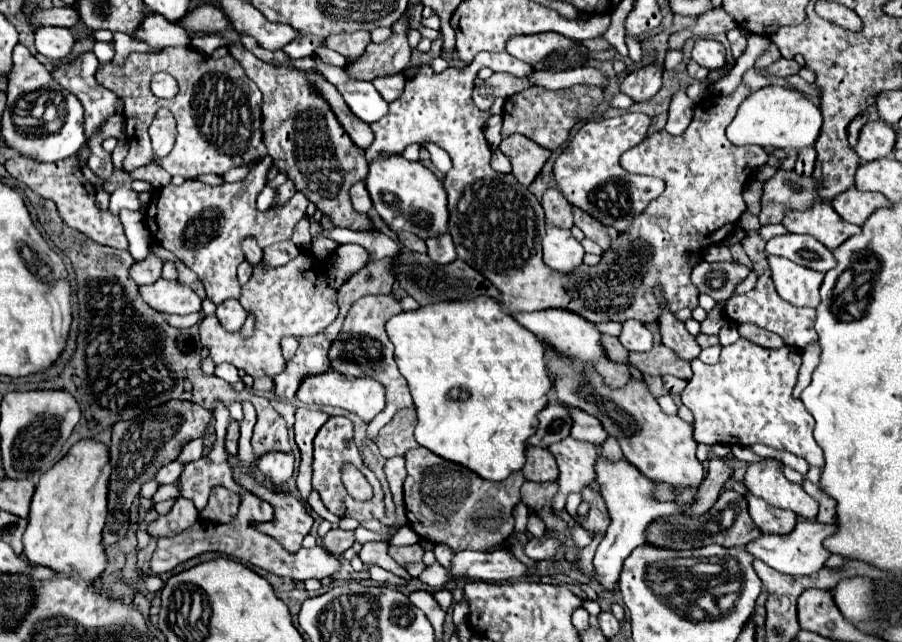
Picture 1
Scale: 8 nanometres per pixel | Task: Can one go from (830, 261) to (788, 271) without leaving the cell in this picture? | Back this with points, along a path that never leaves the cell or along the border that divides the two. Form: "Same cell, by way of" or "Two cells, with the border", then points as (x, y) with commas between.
Two cells, with the border (769, 255), (787, 258), (789, 261), (794, 262), (794, 264), (805, 266), (806, 268), (825, 273)

